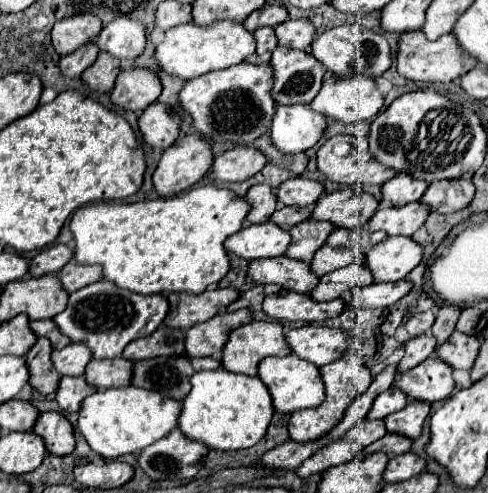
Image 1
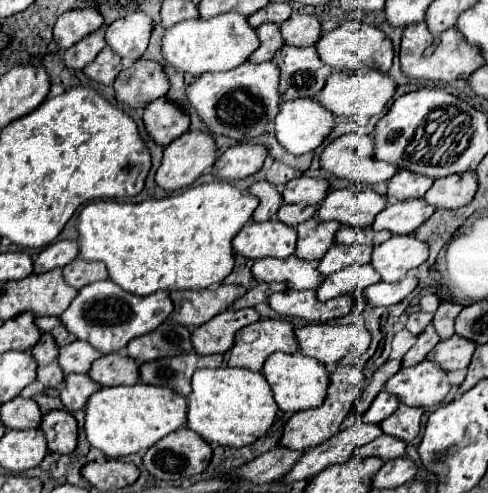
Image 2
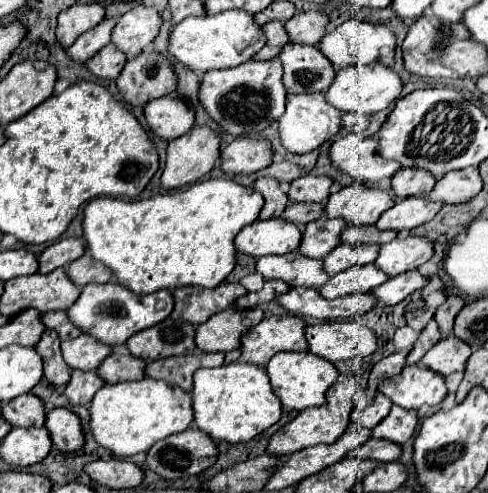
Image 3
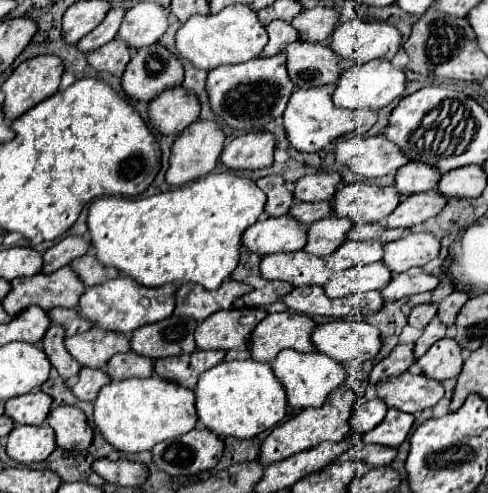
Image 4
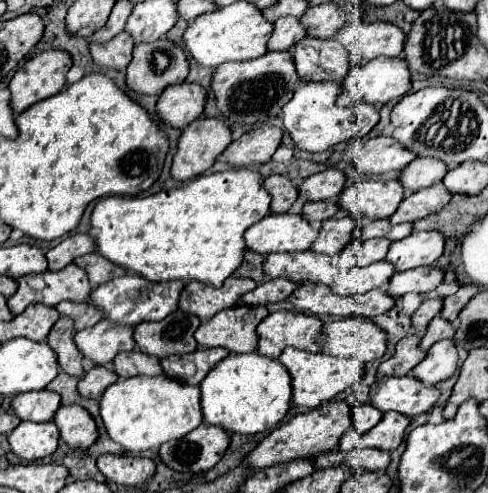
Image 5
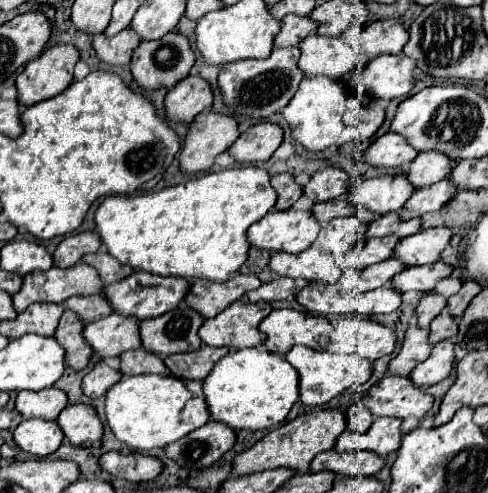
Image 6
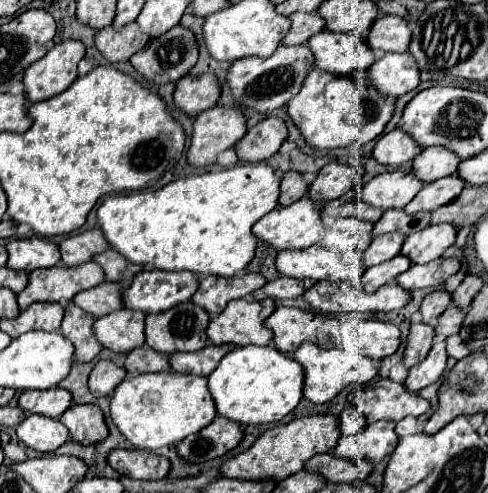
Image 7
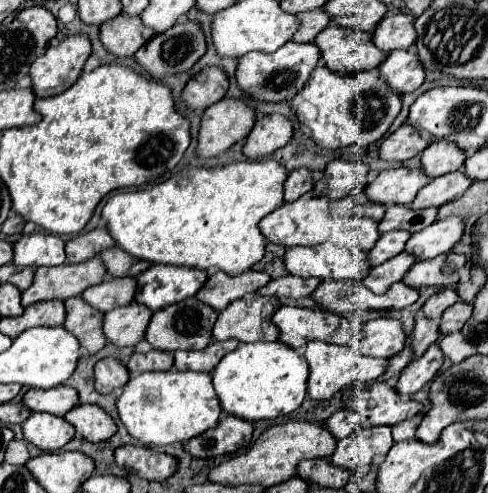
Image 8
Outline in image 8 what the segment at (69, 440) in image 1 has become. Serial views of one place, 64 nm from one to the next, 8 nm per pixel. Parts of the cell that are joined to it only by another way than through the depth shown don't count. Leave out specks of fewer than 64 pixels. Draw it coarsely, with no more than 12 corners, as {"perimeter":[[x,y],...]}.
{"perimeter":[[78,404],[64,414],[76,436],[108,440],[114,420],[94,404]]}

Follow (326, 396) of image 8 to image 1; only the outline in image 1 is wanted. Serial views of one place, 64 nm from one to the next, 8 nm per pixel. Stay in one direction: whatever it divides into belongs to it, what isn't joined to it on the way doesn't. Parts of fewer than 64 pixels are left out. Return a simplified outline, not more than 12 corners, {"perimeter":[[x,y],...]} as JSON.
{"perimeter":[[296,354],[264,358],[276,412],[324,402],[320,370]]}

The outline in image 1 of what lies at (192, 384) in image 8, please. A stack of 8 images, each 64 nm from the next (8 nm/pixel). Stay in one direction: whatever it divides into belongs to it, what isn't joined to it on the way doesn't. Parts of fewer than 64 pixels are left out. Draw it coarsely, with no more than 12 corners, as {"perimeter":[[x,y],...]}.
{"perimeter":[[136,386],[82,402],[78,430],[106,460],[176,428],[180,402]]}

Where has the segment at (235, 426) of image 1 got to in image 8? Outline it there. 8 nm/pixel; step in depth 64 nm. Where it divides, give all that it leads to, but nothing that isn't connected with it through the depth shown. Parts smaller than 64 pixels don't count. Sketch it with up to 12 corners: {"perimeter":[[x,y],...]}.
{"perimeter":[[280,342],[238,344],[212,372],[222,412],[296,410],[306,360]]}

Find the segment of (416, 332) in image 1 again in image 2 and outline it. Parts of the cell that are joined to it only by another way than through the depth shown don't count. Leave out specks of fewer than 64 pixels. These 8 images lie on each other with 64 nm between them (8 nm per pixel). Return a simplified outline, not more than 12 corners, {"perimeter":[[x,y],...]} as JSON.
{"perimeter":[[414,312],[406,328],[416,336],[432,322],[432,314]]}

